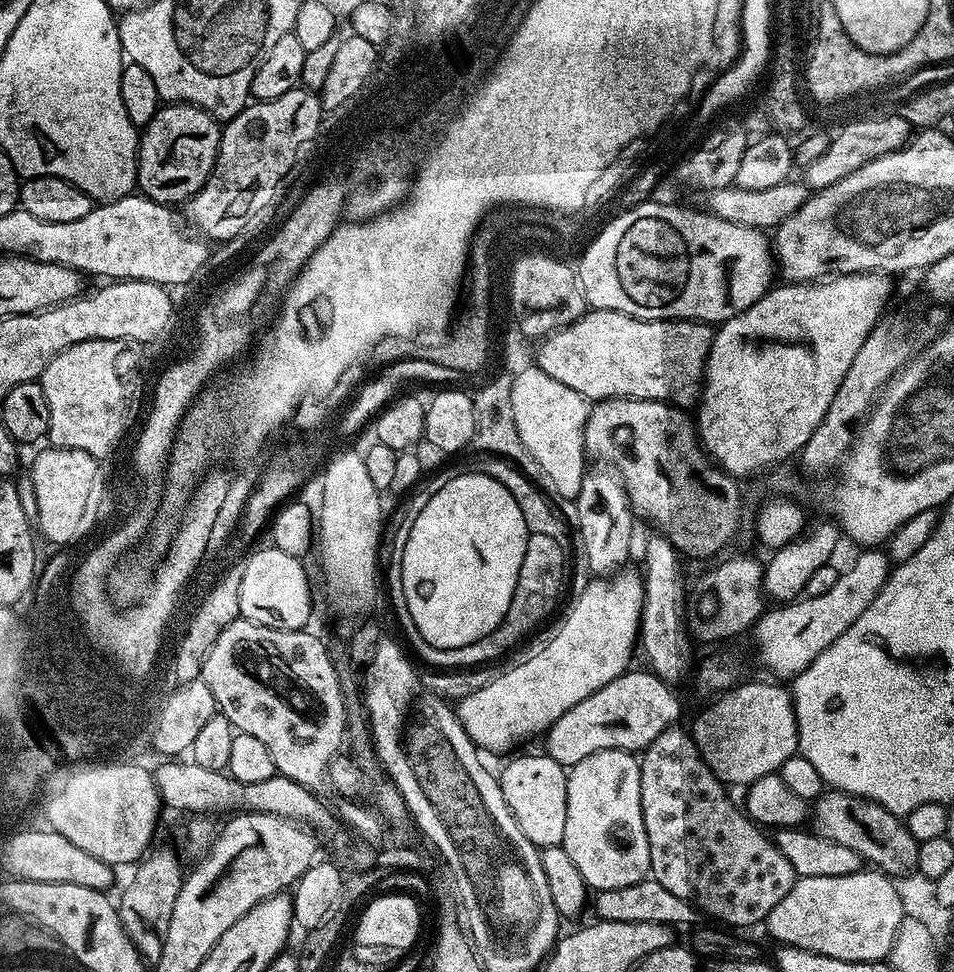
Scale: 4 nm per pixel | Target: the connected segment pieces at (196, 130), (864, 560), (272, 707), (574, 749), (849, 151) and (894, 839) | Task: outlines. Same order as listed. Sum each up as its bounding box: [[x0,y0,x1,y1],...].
[[136,103,221,206],[756,550,890,678],[199,623,348,778],[543,670,680,770],[802,114,910,192],[810,790,920,877]]

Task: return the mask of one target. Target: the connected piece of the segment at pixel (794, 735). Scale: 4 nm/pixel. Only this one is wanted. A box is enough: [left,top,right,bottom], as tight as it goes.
[694,680,800,785]

